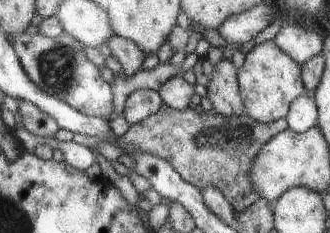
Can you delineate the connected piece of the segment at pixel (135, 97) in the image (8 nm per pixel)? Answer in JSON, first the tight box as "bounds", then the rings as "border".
{"bounds":[122,89,162,125],"border":[[[134,89],[123,100],[122,114],[129,125],[157,113],[162,104],[160,95],[150,89]]]}

